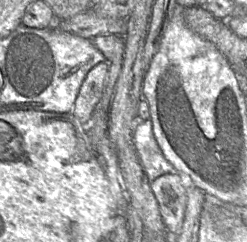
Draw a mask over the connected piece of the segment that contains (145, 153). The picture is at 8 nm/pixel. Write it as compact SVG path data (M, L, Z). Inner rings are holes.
M138 117L133 142L149 182L166 173L178 173L159 147L150 119L141 120Z

